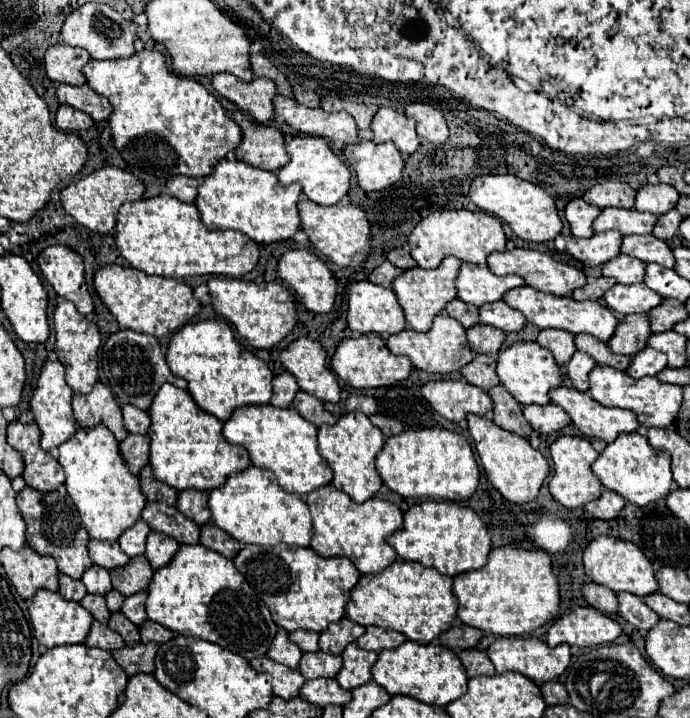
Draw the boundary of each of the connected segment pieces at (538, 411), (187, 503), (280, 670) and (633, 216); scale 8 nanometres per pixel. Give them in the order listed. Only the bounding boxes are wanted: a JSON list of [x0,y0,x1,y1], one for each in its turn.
[[523,403,571,435],[177,491,211,527],[251,657,305,699],[593,207,657,235]]

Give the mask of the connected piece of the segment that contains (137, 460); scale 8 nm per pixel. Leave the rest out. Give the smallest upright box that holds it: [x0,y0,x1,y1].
[121,435,149,475]

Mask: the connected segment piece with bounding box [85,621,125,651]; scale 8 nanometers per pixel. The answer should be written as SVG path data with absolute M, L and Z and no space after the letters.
M95 621L95 623L91 625L91 631L89 631L89 637L87 637L85 645L89 645L89 647L101 647L101 649L113 651L113 649L123 647L125 643L123 643L121 635L117 635L115 631L111 631L107 625Z

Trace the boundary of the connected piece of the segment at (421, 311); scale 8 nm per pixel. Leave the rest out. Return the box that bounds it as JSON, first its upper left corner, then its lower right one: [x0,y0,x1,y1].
[393,257,461,333]

